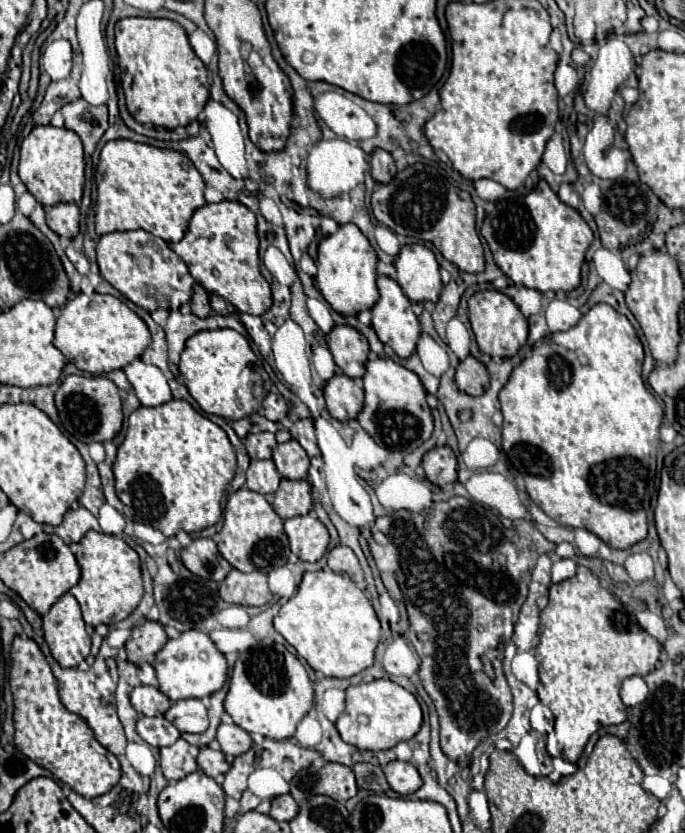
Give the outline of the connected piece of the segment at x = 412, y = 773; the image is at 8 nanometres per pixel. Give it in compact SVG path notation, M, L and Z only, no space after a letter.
M391 761L385 767L385 777L391 789L397 791L399 795L415 793L423 783L419 777L419 771L411 763L405 763L405 761Z

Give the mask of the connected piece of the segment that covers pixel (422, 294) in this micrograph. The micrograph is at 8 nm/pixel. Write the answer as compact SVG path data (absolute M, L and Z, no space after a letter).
M405 245L401 247L397 259L397 283L403 287L405 295L413 303L423 301L435 301L441 293L441 275L439 275L439 263L435 261L435 255L425 245Z

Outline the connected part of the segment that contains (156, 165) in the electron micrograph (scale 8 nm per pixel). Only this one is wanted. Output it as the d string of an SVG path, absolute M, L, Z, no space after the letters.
M129 139L105 143L101 149L101 167L97 165L95 183L97 235L145 229L167 243L177 243L183 239L191 215L205 205L203 177L185 153L159 149Z

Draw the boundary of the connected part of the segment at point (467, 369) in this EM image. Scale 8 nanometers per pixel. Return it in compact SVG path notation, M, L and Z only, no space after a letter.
M465 357L455 371L455 383L467 395L481 395L489 385L489 373L475 357Z

